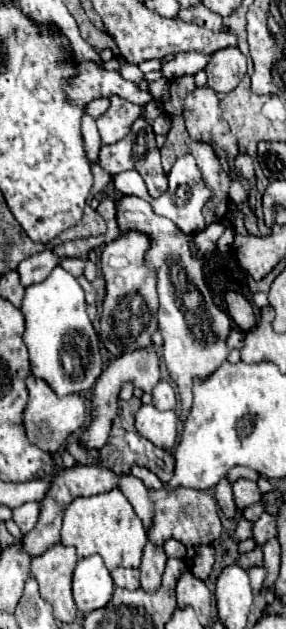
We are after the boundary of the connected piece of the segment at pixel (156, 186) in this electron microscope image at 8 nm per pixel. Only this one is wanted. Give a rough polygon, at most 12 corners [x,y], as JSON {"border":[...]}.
{"border":[[142,117],[130,133],[102,145],[110,175],[138,171],[152,197],[168,189],[154,131]]}

